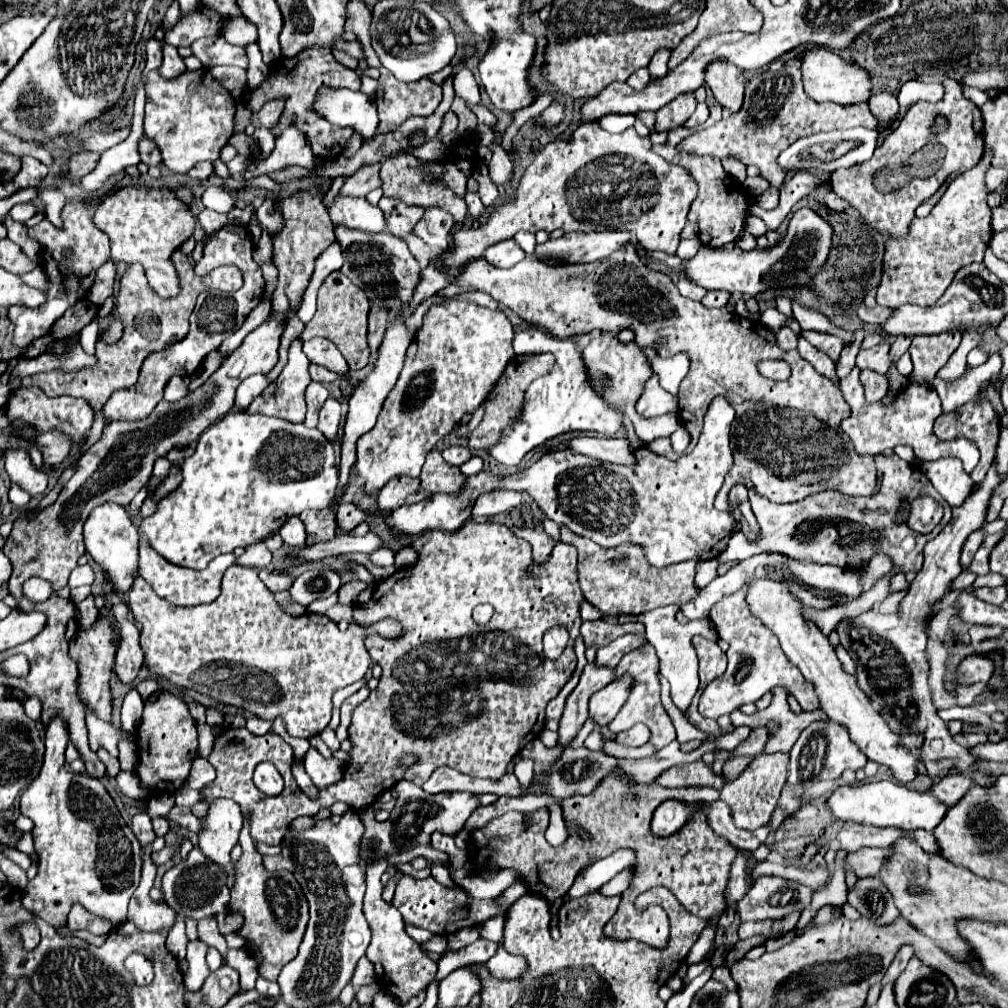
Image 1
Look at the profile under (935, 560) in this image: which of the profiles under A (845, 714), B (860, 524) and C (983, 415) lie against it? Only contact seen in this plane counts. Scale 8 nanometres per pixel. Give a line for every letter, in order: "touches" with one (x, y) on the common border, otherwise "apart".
A: touches (875, 707)
B: touches (923, 558)
C: touches (986, 472)

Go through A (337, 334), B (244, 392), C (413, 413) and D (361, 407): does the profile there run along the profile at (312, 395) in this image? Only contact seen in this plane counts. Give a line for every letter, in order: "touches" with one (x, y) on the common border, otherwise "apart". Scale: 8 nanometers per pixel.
A: apart
B: apart
C: apart
D: apart

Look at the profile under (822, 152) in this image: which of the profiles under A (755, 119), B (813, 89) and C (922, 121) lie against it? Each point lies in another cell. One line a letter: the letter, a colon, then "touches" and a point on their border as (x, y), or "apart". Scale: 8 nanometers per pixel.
A: touches (812, 135)
B: apart
C: touches (856, 164)

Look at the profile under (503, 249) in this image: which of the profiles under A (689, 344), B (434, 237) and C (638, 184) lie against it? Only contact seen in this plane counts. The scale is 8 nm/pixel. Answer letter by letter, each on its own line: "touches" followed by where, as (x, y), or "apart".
A: touches (502, 267)
B: apart
C: touches (495, 243)

